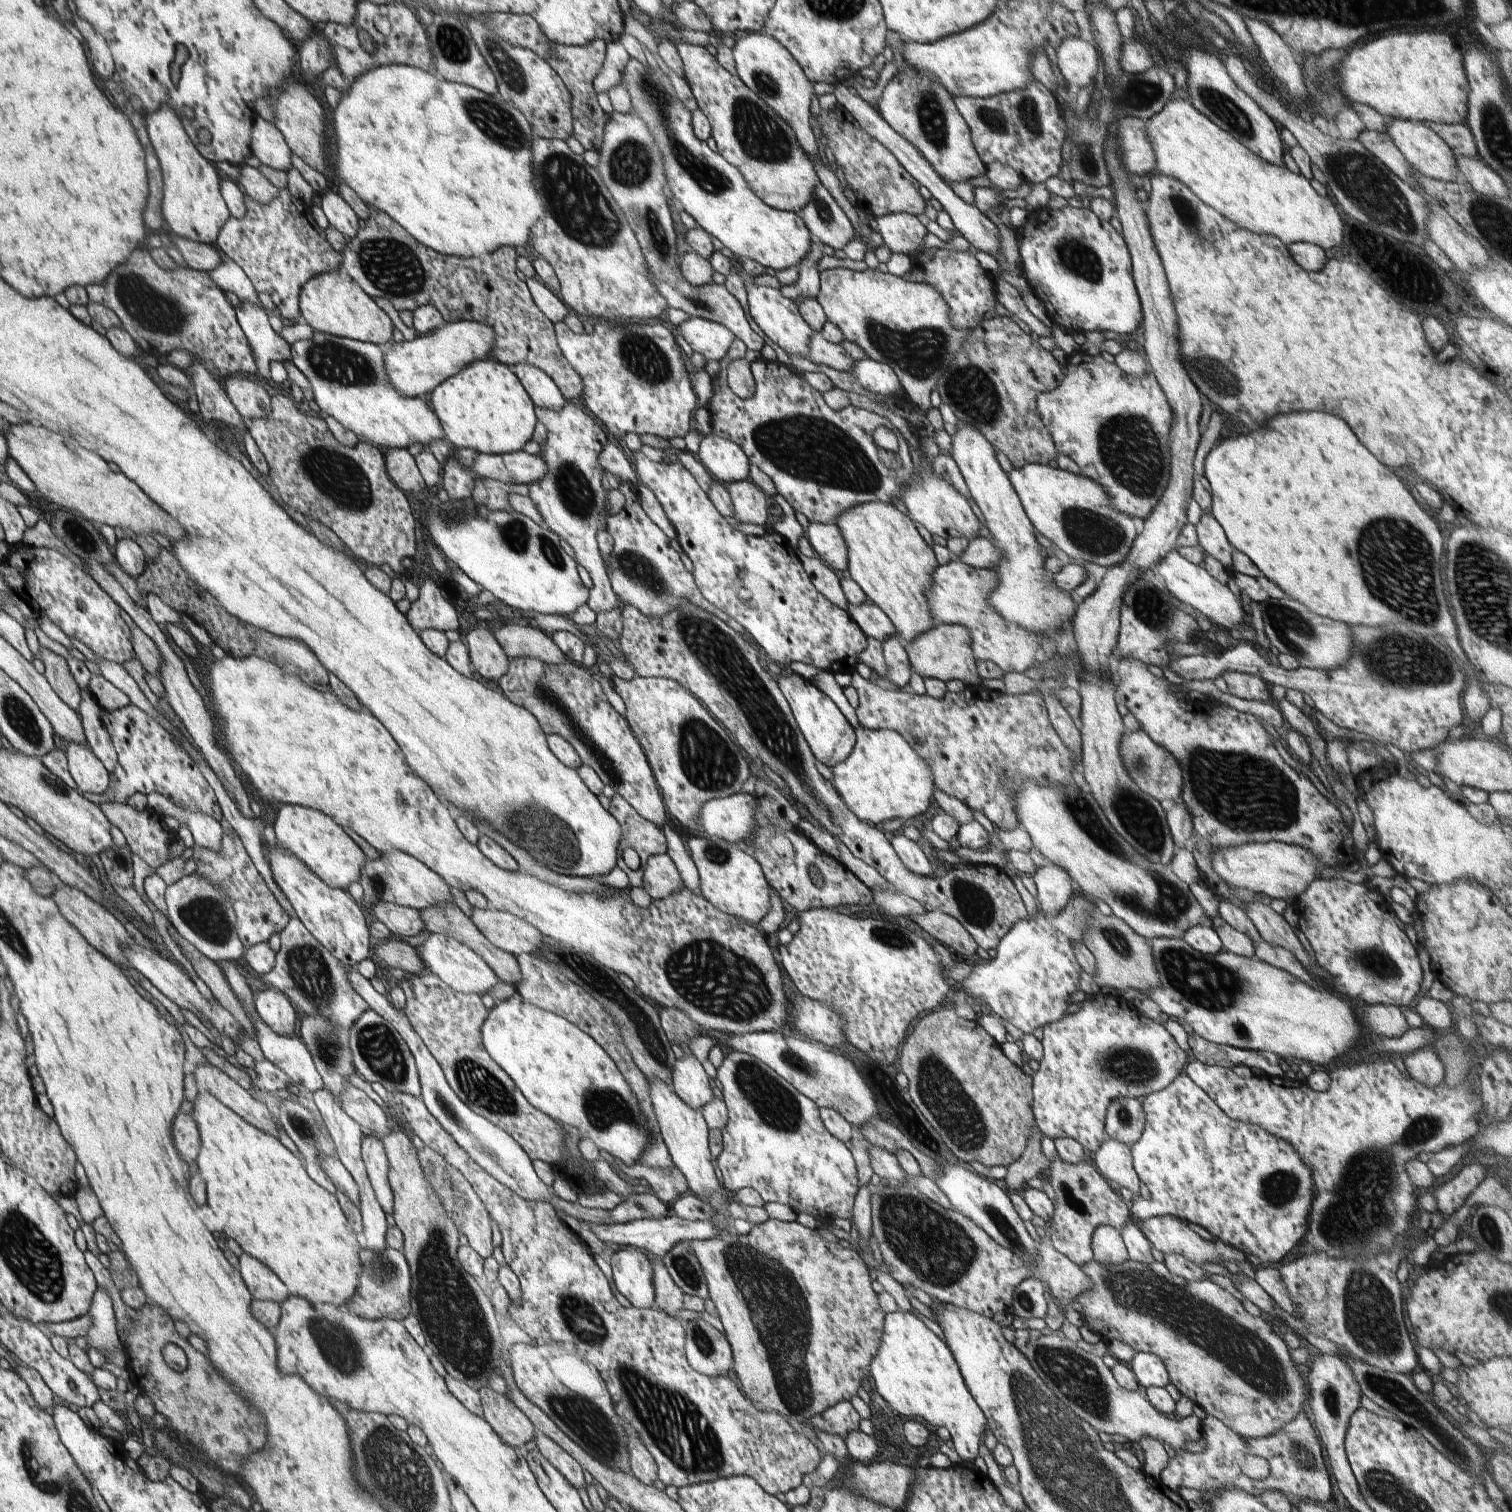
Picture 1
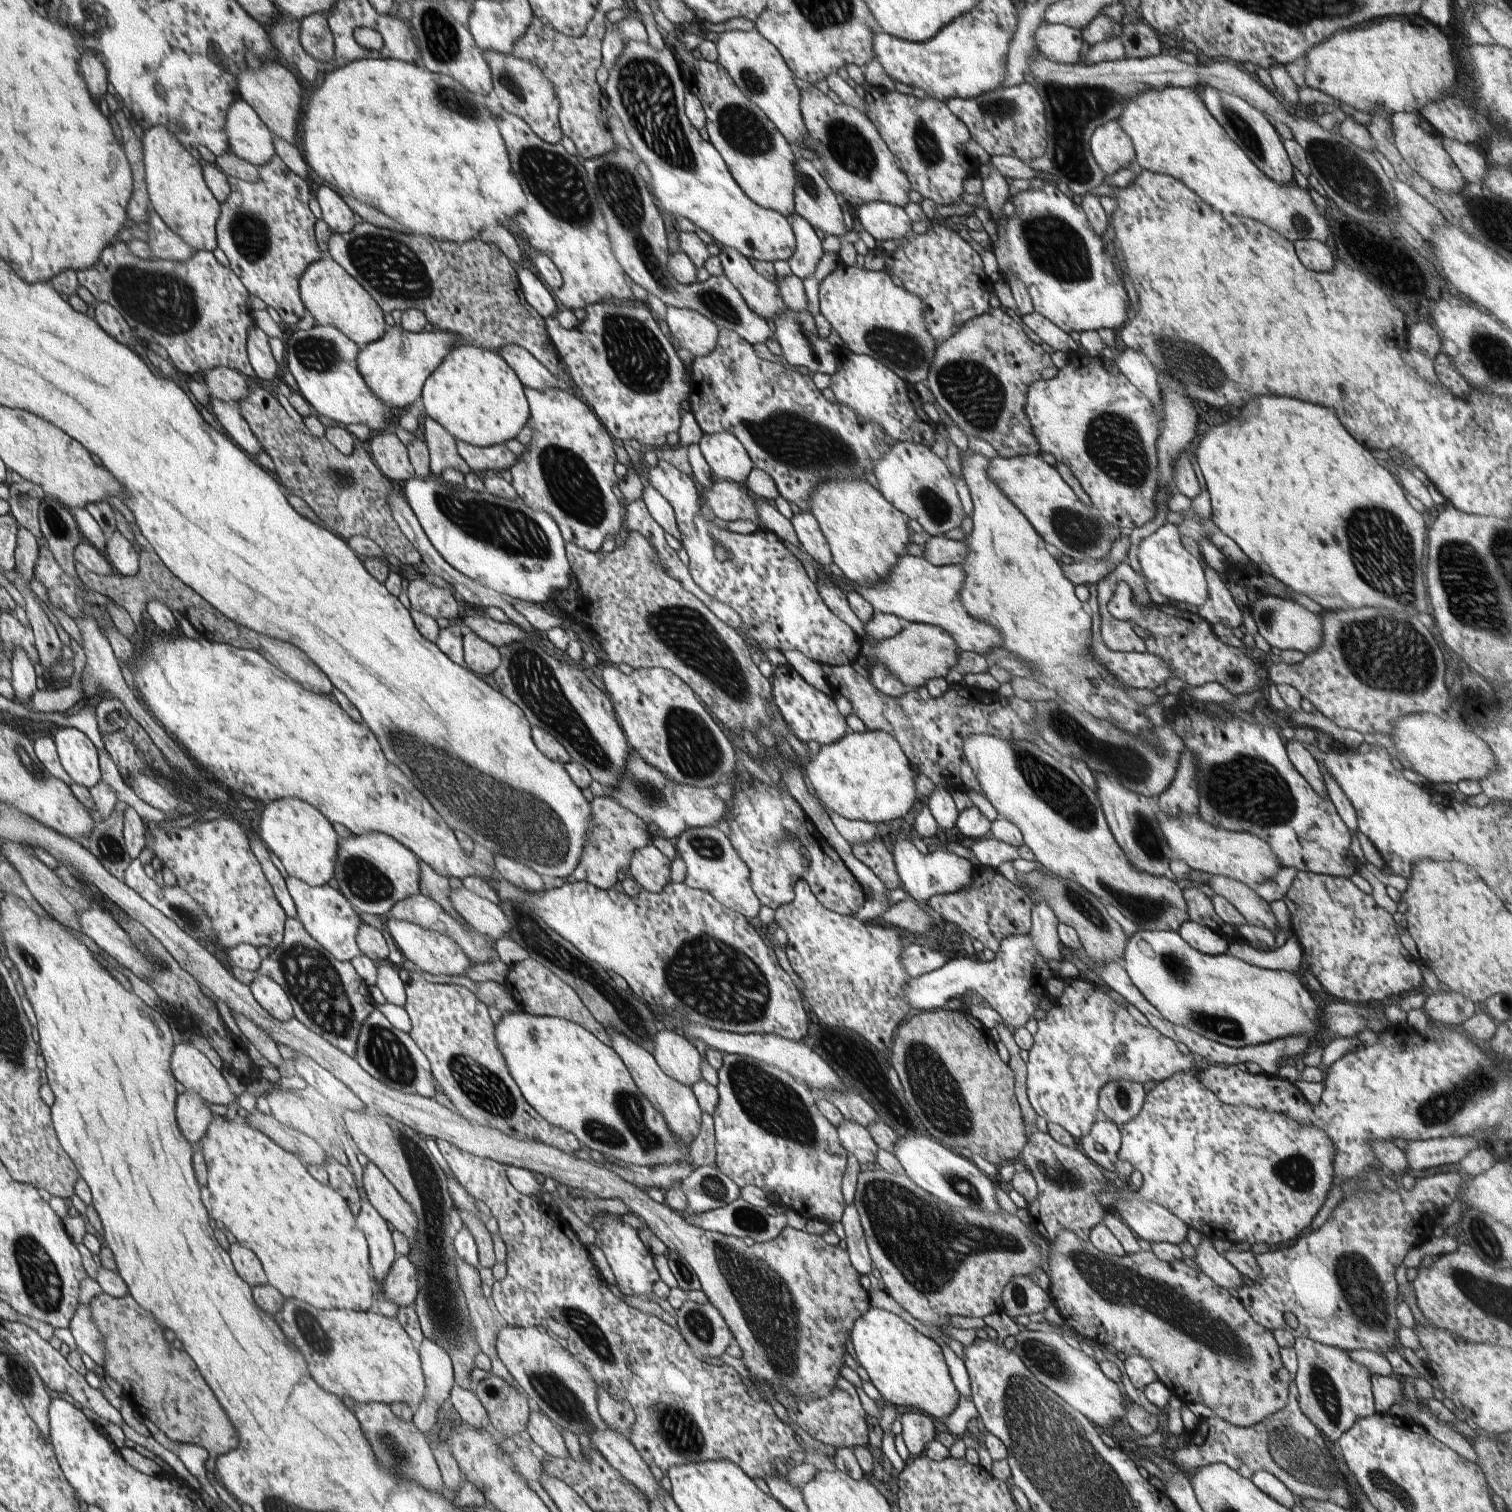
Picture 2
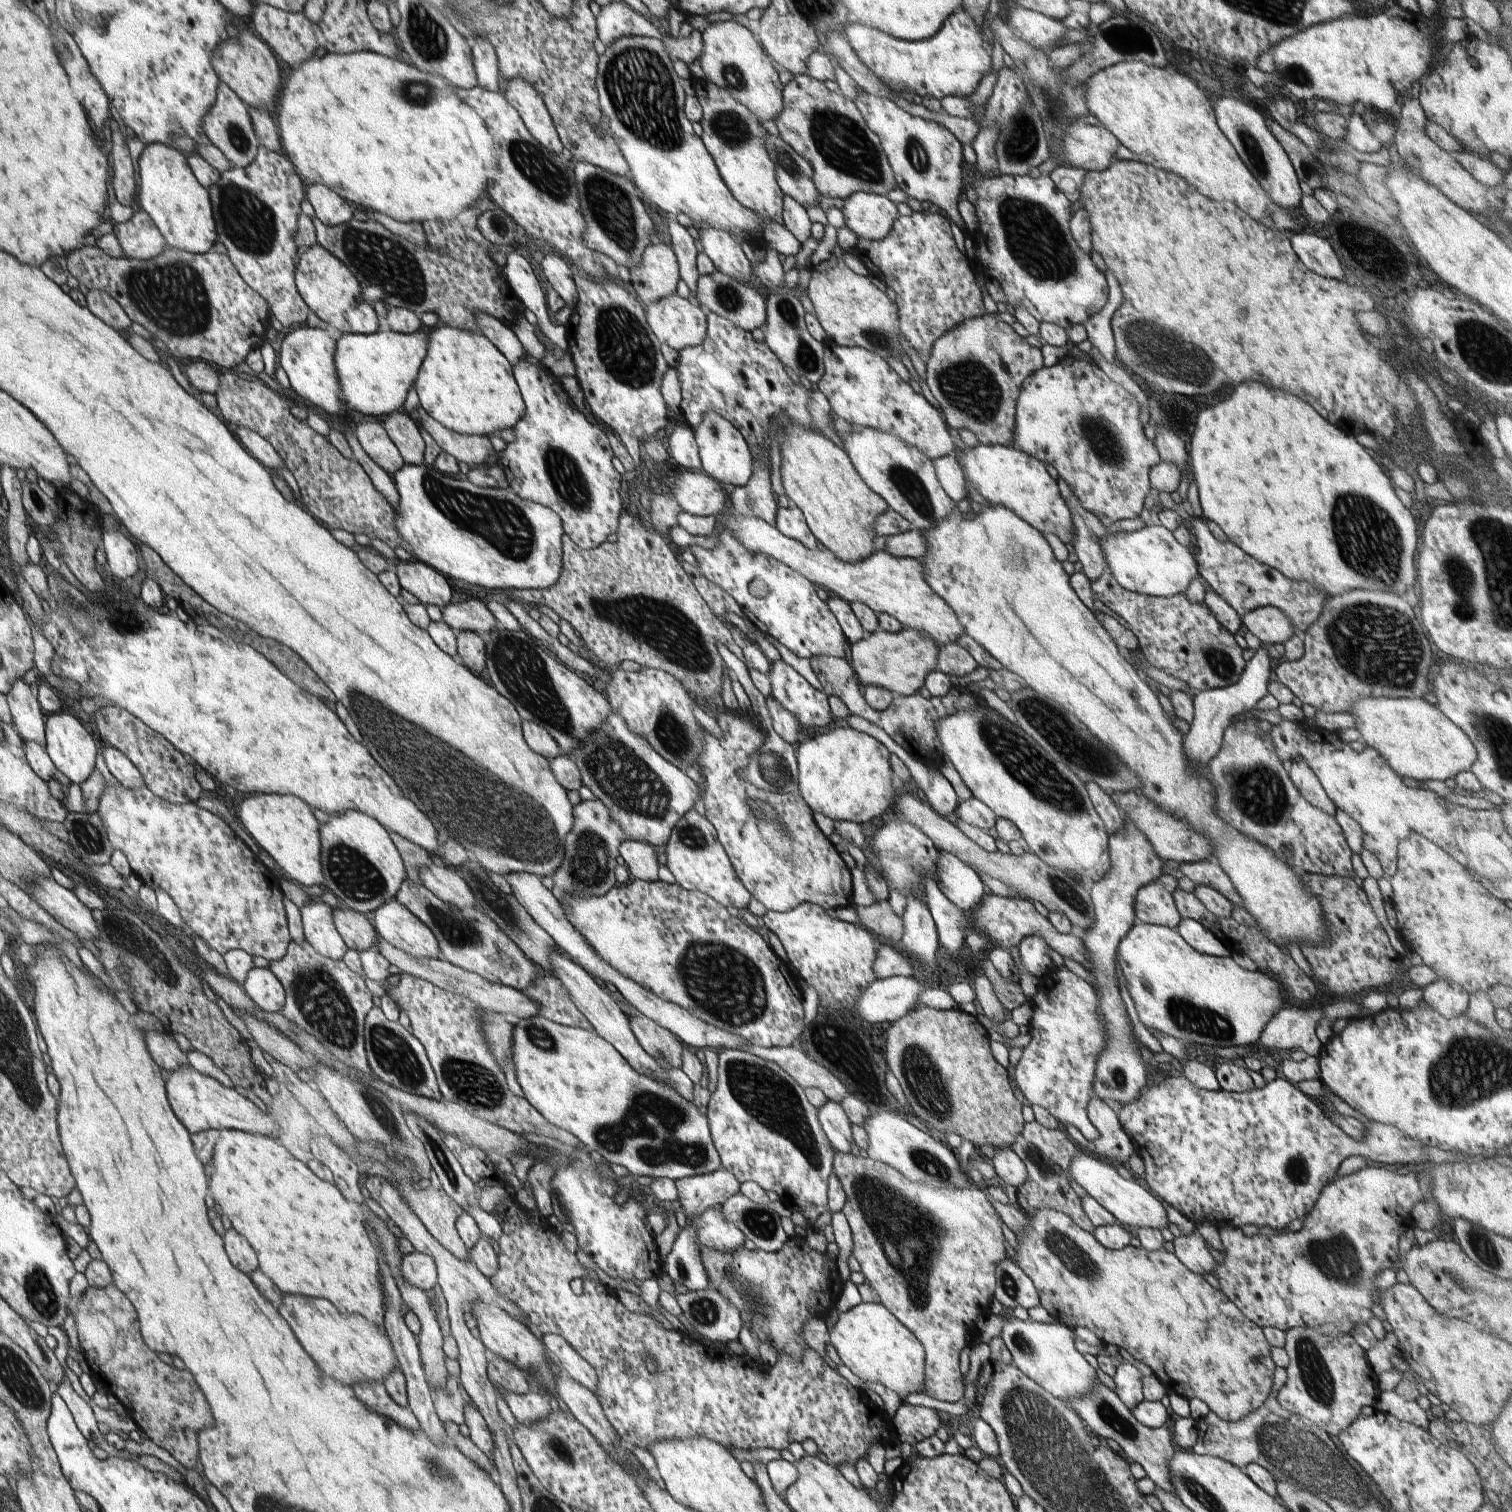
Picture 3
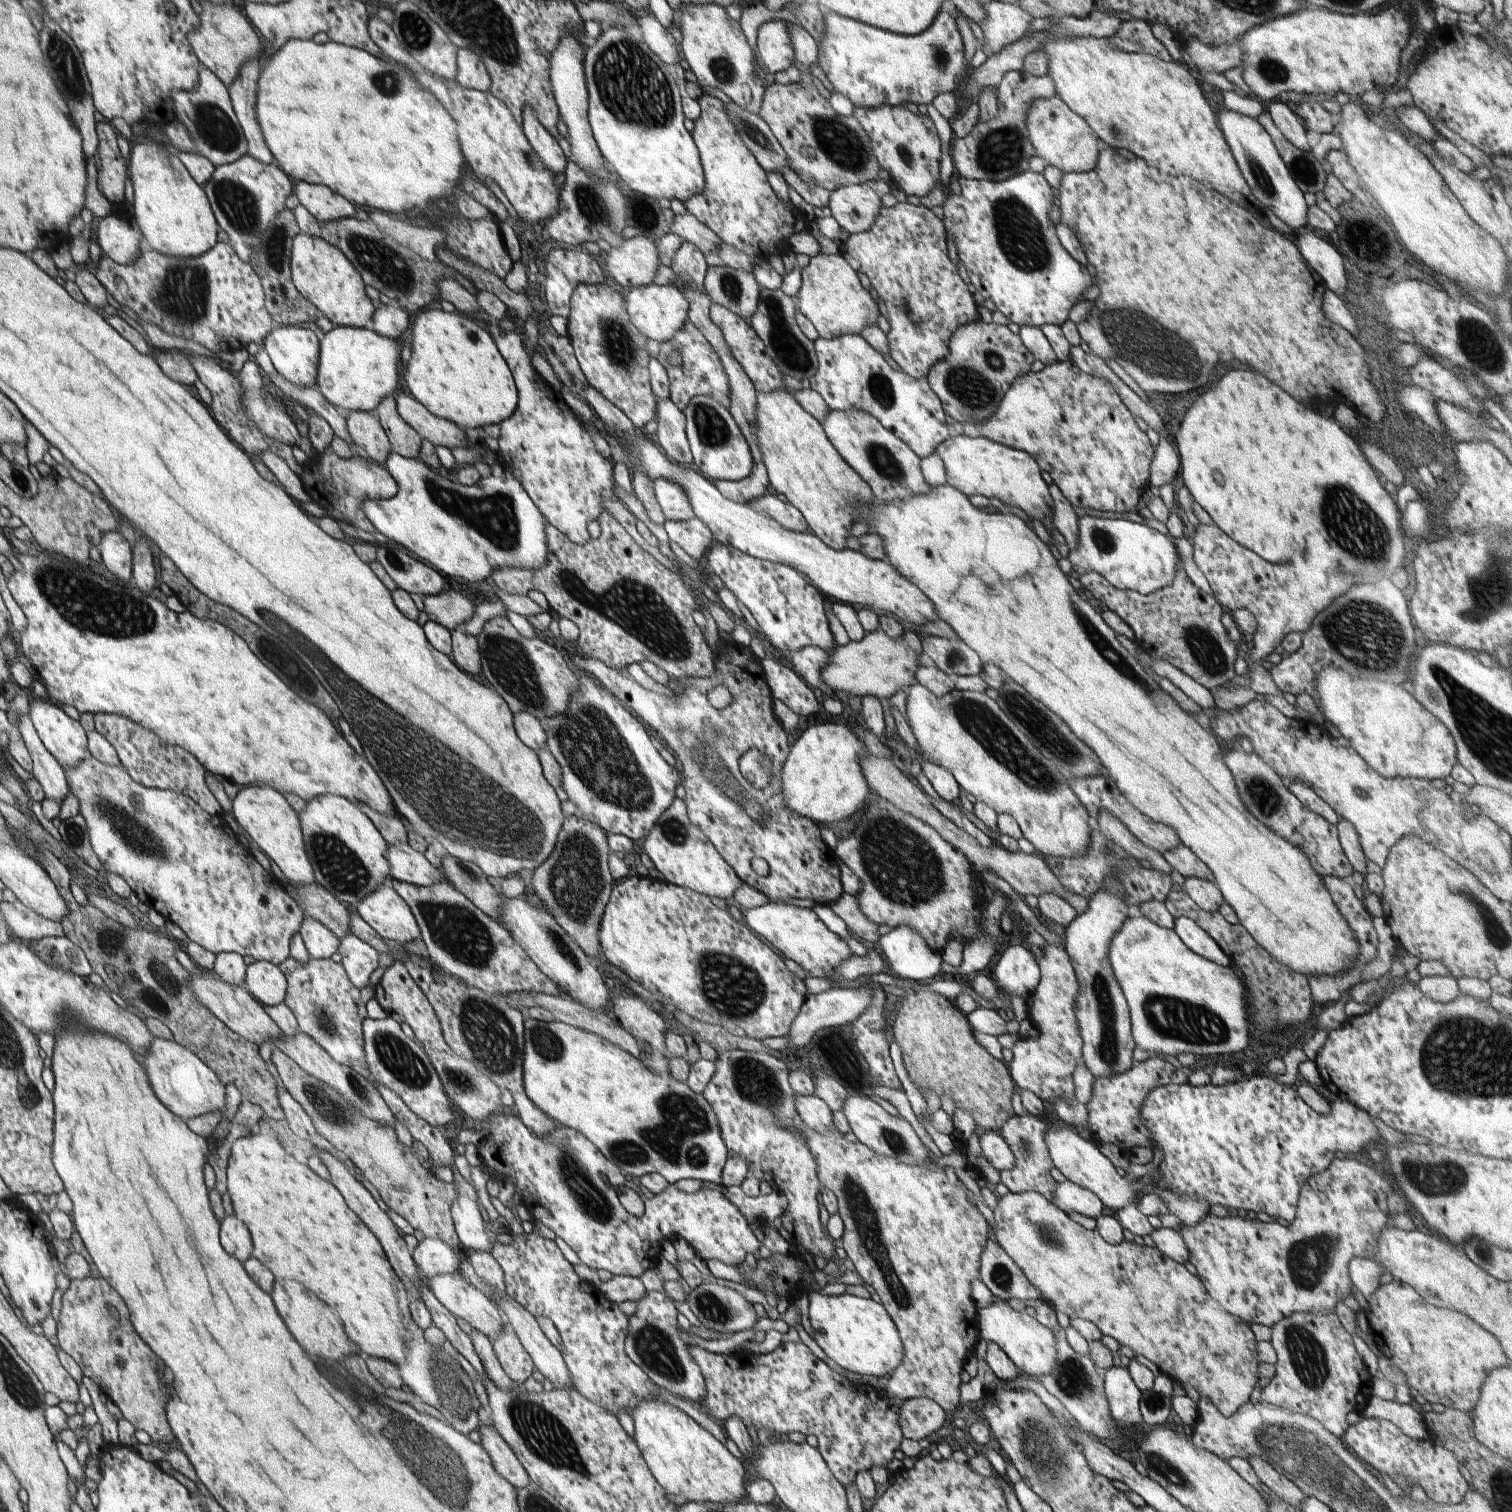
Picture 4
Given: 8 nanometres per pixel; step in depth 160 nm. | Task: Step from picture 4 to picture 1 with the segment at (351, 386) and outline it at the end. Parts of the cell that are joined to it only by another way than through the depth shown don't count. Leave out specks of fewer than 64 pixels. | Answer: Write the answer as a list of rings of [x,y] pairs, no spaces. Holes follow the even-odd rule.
[[[455,321],[447,322],[446,326],[438,328],[425,336],[416,336],[410,341],[395,342],[384,353],[384,366],[390,376],[392,386],[406,398],[422,398],[429,396],[436,386],[439,386],[452,376],[460,373],[464,366],[472,365],[476,360],[492,357],[495,350],[495,331],[484,322]]]

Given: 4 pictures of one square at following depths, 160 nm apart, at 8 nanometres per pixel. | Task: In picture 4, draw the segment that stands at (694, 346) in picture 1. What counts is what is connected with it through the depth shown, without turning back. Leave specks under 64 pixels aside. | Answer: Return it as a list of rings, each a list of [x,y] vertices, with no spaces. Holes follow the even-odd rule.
[[[654,283],[647,286],[632,286],[623,297],[627,302],[627,312],[631,316],[631,322],[647,339],[654,339],[659,343],[667,342],[684,329],[691,304],[684,292],[678,290],[676,286],[657,286]]]

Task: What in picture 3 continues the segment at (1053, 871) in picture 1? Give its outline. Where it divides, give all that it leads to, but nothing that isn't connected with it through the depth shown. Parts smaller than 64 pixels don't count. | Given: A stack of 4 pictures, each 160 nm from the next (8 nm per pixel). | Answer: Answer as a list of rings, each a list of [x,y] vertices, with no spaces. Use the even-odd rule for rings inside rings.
[[[1042,935],[1024,937],[1019,944],[1022,966],[1038,978],[1044,976],[1054,968],[1048,951],[1049,944]]]

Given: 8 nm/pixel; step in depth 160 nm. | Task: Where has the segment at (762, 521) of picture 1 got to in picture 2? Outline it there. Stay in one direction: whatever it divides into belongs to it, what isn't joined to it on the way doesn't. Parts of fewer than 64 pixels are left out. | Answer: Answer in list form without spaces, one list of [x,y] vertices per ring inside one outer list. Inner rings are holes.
[[[715,480],[706,490],[706,502],[714,514],[722,520],[752,520],[760,528],[757,503],[744,484]]]

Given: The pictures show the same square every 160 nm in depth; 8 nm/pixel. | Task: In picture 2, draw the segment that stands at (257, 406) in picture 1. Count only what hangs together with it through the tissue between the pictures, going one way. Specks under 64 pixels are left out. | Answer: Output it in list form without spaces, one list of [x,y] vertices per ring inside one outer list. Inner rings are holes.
[[[216,367],[205,374],[210,394],[226,402],[239,403],[249,397],[246,375],[236,369]]]

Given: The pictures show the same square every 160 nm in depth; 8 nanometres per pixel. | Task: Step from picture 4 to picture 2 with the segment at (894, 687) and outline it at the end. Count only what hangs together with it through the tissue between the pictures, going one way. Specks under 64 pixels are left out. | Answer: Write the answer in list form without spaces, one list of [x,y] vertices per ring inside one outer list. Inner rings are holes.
[[[911,623],[906,629],[902,629],[896,636],[883,641],[871,640],[868,642],[864,638],[861,644],[861,655],[869,661],[874,659],[875,665],[880,663],[886,665],[893,675],[901,680],[910,689],[924,686],[929,680],[945,678],[945,676],[954,668],[957,668],[960,650],[956,641],[941,626],[926,623]]]

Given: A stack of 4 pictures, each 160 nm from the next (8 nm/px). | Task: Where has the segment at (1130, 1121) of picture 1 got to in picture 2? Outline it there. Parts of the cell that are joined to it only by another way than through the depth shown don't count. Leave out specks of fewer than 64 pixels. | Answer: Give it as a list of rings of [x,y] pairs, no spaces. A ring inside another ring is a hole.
[[[1112,1081],[1099,1092],[1099,1109],[1108,1121],[1121,1127],[1137,1117],[1146,1098],[1144,1086],[1130,1081]]]

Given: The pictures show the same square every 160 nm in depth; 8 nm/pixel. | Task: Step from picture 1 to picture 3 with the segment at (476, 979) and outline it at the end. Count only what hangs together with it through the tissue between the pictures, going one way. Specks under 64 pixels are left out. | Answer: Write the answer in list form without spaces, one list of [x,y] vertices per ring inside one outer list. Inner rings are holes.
[[[396,898],[368,915],[380,938],[417,959],[440,959],[435,933]]]

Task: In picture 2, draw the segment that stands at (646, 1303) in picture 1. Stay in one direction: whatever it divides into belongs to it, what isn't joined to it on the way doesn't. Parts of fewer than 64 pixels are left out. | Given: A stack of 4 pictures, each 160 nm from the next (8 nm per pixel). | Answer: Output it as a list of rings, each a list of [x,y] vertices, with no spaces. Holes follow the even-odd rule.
[[[597,1215],[595,1229],[597,1237],[595,1243],[600,1246],[604,1252],[608,1264],[615,1276],[616,1286],[620,1292],[628,1296],[638,1294],[650,1294],[655,1288],[655,1282],[658,1281],[658,1272],[654,1268],[654,1260],[650,1260],[648,1247],[642,1242],[639,1234],[632,1226],[618,1222],[615,1215]]]

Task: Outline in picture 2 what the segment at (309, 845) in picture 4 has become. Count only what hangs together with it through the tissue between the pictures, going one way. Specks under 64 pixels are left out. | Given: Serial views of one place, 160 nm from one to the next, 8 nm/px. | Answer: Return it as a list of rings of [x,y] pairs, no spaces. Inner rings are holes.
[[[384,833],[339,838],[334,884],[361,912],[386,918],[392,908],[405,898],[420,893],[419,858],[403,843]]]

